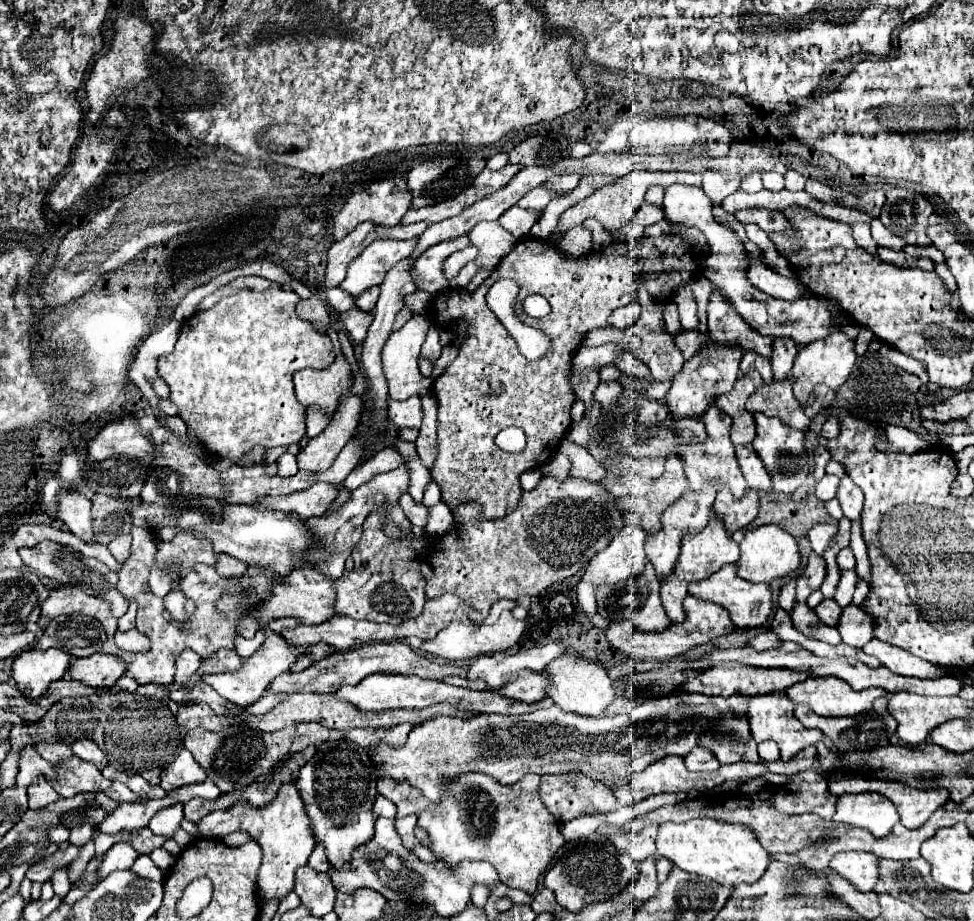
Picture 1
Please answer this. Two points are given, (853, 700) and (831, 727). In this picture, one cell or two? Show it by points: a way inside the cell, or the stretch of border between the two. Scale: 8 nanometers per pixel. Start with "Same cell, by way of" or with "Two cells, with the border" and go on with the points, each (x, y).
Two cells, with the border (794, 704), (803, 704), (809, 706), (817, 715), (823, 717), (854, 717), (871, 709), (874, 700), (877, 700), (879, 697), (887, 695)

